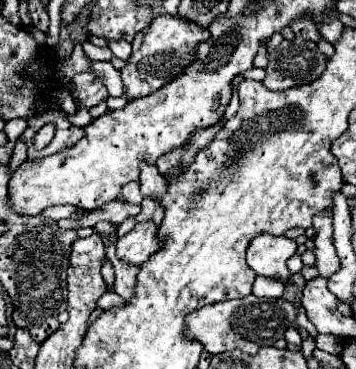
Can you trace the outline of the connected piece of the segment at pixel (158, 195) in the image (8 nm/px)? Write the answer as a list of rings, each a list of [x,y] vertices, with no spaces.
[[[141,163],[141,179],[139,179],[139,183],[141,183],[141,195],[143,197],[151,197],[151,199],[161,201],[163,195],[167,193],[167,181],[159,175],[155,165]]]

